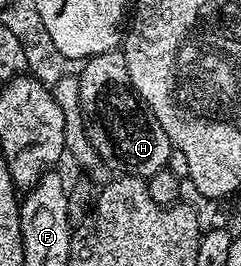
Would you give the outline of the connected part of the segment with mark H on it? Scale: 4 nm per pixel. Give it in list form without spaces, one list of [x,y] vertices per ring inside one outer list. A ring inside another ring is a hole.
[[[114,49],[95,54],[87,59],[78,77],[83,122],[95,157],[113,166],[121,175],[145,180],[165,169],[173,150],[172,142],[134,88],[123,53]]]

